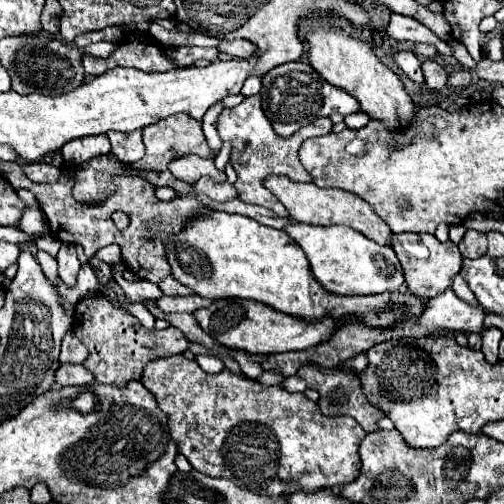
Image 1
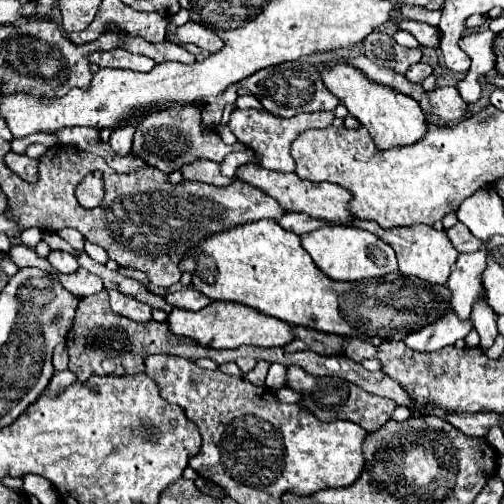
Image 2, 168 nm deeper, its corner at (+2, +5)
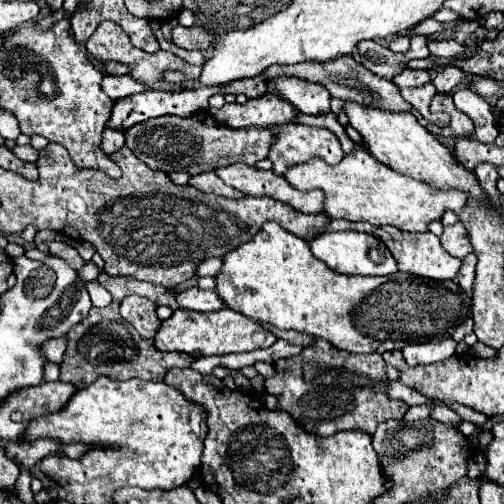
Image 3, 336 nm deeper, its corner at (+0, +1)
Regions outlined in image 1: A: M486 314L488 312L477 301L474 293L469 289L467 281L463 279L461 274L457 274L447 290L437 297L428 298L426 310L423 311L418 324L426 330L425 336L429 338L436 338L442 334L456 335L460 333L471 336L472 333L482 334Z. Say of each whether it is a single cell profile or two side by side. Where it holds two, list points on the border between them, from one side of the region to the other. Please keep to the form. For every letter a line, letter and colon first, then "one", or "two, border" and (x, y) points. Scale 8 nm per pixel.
A: two, border (450, 286), (459, 297), (471, 304), (477, 305), (486, 313)

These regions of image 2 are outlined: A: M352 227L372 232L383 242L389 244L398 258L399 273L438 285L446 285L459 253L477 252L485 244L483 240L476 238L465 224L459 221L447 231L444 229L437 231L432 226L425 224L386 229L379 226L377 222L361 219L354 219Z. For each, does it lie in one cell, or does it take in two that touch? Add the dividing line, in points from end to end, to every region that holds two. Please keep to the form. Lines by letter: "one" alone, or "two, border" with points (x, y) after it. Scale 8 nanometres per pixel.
A: two, border (447, 231), (448, 240), (460, 252)

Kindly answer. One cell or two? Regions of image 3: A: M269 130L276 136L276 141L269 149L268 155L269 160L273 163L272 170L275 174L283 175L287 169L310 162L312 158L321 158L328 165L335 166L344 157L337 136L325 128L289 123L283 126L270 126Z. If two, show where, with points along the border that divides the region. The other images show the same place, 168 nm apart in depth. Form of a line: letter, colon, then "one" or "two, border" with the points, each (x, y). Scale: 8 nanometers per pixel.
A: one

